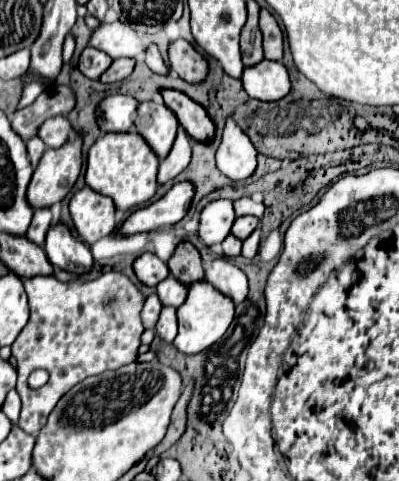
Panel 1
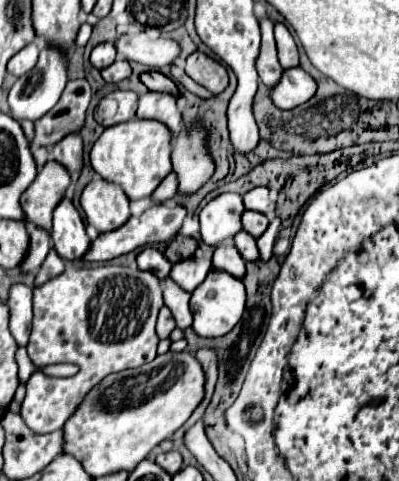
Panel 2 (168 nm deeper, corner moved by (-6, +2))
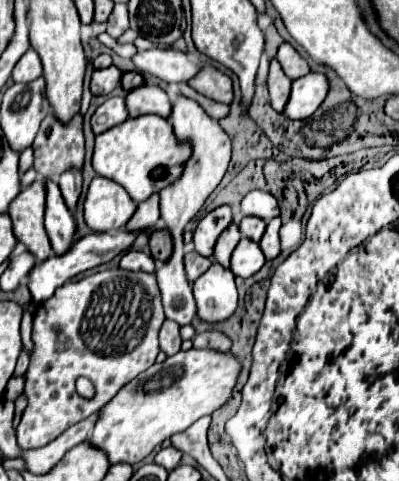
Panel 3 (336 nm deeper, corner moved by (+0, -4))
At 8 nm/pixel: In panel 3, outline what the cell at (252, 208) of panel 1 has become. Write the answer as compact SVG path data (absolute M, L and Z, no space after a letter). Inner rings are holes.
M250 191L240 203L240 213L242 215L254 215L254 217L260 217L264 221L270 221L272 217L280 215L280 209L278 209L276 199L270 193Z

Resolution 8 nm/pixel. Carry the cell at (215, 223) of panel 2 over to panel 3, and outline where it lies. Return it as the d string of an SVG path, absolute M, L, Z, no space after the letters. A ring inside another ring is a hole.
M222 205L216 207L214 211L206 213L200 221L198 227L194 231L194 243L196 243L196 251L204 257L212 257L212 249L216 239L220 237L220 233L232 223L232 209L230 205Z

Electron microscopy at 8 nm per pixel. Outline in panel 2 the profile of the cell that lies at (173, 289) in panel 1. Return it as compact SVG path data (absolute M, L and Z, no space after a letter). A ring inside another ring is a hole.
M192 255L192 257L172 265L170 277L174 277L174 281L178 281L178 285L182 285L182 289L194 291L206 279L210 269L212 269L210 259L202 259L202 257Z

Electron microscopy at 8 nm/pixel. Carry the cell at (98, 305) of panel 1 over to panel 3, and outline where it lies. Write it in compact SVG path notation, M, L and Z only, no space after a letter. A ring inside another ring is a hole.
M108 269L100 273L92 273L80 281L66 281L56 293L36 307L32 319L32 343L34 351L30 355L30 367L26 371L26 387L24 395L28 405L22 413L22 421L16 429L18 445L22 449L28 447L42 447L56 439L62 431L72 427L74 423L90 417L102 405L106 405L116 391L154 365L158 347L158 331L164 321L164 311L160 303L160 291L156 285L156 277L150 273L134 273L126 269ZM78 377L88 377L96 389L92 399L78 395L74 381Z

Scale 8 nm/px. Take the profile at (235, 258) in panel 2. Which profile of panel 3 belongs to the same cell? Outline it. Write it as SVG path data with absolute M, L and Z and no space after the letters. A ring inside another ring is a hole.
M238 219L224 231L224 235L220 235L220 239L216 241L216 247L214 247L214 255L212 259L222 265L224 269L230 269L230 257L232 257L232 251L234 247L238 245L240 241L240 231L238 231Z

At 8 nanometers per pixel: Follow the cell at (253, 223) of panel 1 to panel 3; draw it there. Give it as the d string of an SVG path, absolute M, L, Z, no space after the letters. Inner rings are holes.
M244 217L238 223L238 227L240 227L240 233L244 237L248 237L248 239L252 239L252 241L258 243L260 237L262 237L262 233L264 233L264 229L266 229L266 223L262 219L258 219L258 217Z

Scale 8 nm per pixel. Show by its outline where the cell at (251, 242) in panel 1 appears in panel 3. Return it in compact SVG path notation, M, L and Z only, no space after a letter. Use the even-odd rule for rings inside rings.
M276 217L276 219L272 219L272 221L268 223L266 233L264 233L264 237L260 239L260 243L258 243L260 249L262 249L262 253L264 253L264 257L266 257L266 261L272 261L272 259L278 257L278 253L280 253L278 229L280 229L280 217Z

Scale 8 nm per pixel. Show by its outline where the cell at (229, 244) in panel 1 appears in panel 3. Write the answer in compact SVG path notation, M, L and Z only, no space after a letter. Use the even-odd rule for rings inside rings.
M242 237L240 243L236 245L234 253L232 253L232 265L230 265L230 271L238 277L250 277L254 275L256 271L262 269L264 265L264 255L258 247L258 243Z

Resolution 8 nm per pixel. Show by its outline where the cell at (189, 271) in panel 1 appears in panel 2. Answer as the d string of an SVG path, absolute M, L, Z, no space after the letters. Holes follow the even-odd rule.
M176 235L176 237L168 243L164 255L166 255L166 259L168 259L170 263L178 263L178 261L190 257L190 253L194 253L194 249L196 249L196 241L194 241L192 237Z

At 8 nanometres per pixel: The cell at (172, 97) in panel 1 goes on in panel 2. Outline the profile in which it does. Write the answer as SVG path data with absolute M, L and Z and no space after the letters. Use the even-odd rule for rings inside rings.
M148 71L140 75L140 81L150 89L150 91L164 91L170 95L178 95L178 89L174 85L174 81L170 77L166 77L164 73L158 71Z

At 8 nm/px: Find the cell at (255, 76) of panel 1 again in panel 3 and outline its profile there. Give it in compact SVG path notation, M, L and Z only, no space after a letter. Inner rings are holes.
M308 73L292 81L292 93L284 107L288 119L306 119L310 117L328 93L328 81L322 73Z

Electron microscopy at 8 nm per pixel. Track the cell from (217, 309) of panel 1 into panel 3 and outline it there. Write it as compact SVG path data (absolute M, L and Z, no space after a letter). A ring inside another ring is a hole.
M214 263L194 281L192 289L200 321L220 323L234 315L238 307L238 291L232 271Z

